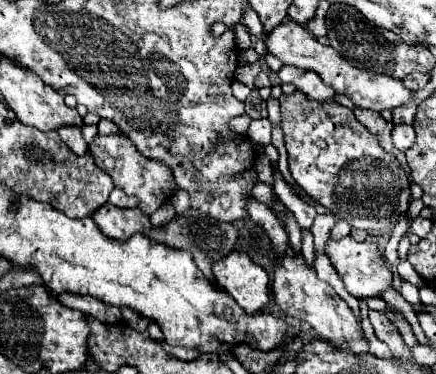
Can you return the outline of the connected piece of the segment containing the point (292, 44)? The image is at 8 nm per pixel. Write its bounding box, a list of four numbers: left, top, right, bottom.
[265,21,415,111]

